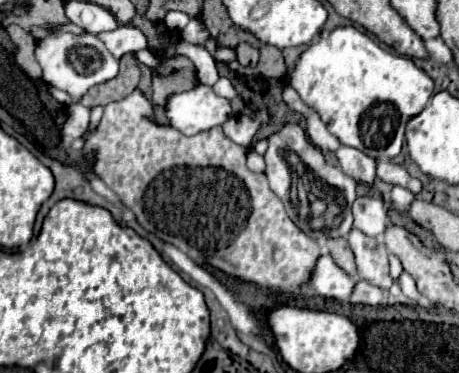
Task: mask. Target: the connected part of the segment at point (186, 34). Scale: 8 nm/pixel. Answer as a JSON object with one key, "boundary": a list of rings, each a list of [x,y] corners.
{"boundary":[[[191,18],[190,22],[181,31],[181,37],[189,43],[196,43],[200,47],[214,47],[214,41],[210,41],[210,33],[206,25],[199,18]]]}

